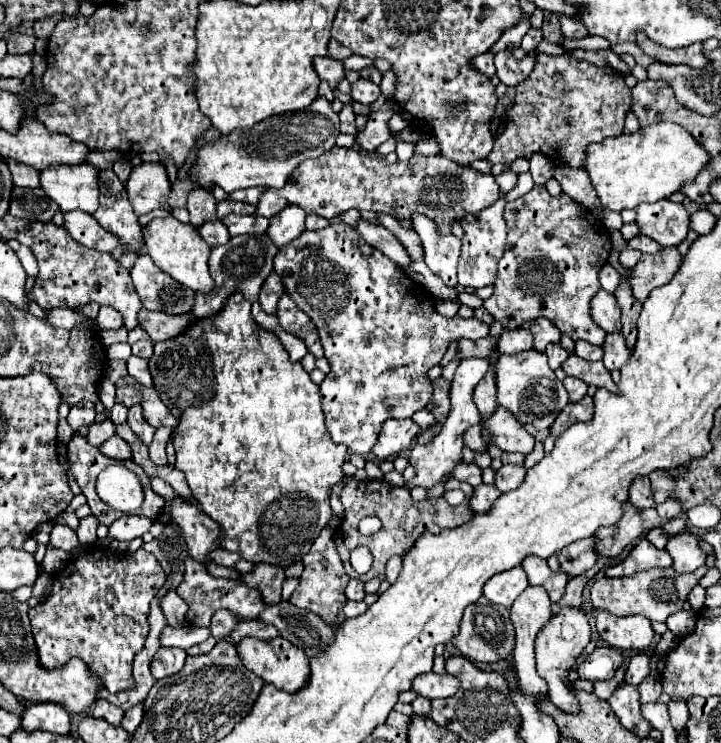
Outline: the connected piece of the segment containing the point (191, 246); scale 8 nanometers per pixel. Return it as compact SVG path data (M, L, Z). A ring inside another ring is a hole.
M154 218L144 228L144 242L146 242L146 254L156 262L158 268L162 268L166 274L170 274L180 284L192 288L194 292L210 292L214 288L214 280L208 272L208 256L210 246L204 242L204 238L194 230L190 224L182 224L176 218Z

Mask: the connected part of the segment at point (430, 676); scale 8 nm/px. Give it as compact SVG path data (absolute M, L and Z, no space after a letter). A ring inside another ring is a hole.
M428 672L428 674L420 674L418 678L414 678L412 682L412 690L418 694L418 696L424 696L428 700L434 700L434 698L450 698L456 694L458 690L458 680L450 674L434 674L434 672Z

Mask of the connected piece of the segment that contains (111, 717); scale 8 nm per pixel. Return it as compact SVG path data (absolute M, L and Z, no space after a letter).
M100 698L100 700L96 700L96 704L92 708L92 716L94 718L102 718L102 720L114 724L114 726L120 726L120 722L124 718L124 710L118 708L118 706L114 706L114 704L110 704L108 700Z

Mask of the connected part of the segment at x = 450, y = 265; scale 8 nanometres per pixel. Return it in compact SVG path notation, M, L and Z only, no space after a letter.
M414 214L412 216L414 230L418 232L422 246L424 246L424 260L428 268L438 274L448 286L456 288L456 266L460 258L460 238L454 234L450 236L440 236L436 232L434 220Z

